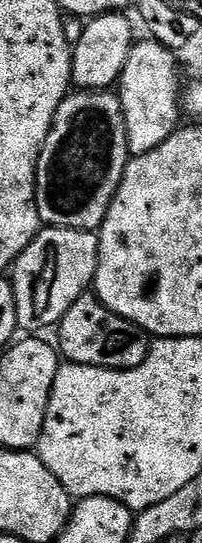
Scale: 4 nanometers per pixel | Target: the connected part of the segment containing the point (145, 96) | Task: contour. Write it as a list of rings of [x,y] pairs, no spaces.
[[[134,42],[119,80],[123,117],[127,125],[127,145],[133,157],[151,153],[151,149],[163,145],[163,141],[170,139],[178,130],[177,118],[183,115],[183,71],[176,54],[162,44],[146,42]]]

